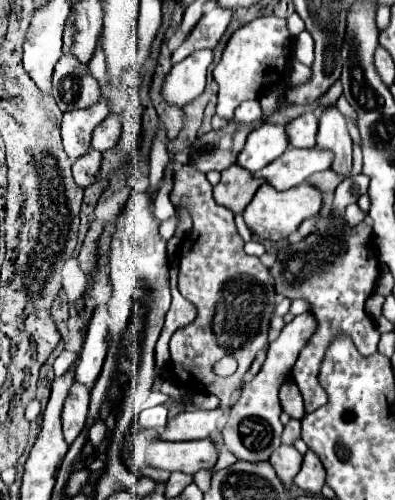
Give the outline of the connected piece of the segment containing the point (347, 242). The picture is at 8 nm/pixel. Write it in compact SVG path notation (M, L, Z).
M323 203L319 213L319 229L299 243L279 249L275 265L269 267L275 293L287 299L305 299L309 303L309 313L313 313L317 321L313 337L301 349L299 359L291 369L293 381L305 403L305 413L311 413L327 403L327 393L321 389L317 373L327 345L337 333L351 335L361 355L377 353L379 331L375 321L365 313L365 301L373 293L379 277L379 259L371 237L371 227L365 221L361 221L357 227L347 227L343 215L333 215L331 205Z

